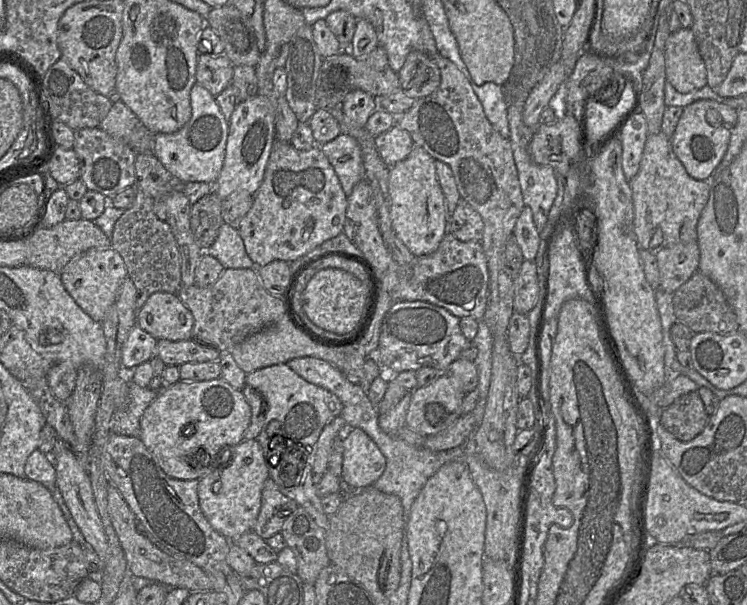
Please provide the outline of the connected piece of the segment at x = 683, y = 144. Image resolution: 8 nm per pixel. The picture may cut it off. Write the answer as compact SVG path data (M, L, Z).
M700 99L683 108L673 136L672 148L690 177L696 180L707 180L721 163L729 145L730 128L725 125L711 126L706 120L708 109L716 108L714 100Z

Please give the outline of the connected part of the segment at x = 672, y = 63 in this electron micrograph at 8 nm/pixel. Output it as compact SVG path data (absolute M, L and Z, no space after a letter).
M691 28L671 32L665 44L667 81L680 93L707 85L707 69Z

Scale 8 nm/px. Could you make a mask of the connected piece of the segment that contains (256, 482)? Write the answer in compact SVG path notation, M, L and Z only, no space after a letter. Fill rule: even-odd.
M256 439L242 440L233 447L222 449L232 457L219 455L214 465L198 481L199 506L214 530L227 539L235 539L241 534L253 531L261 506L264 483L269 478L261 446ZM214 483L220 483L218 493L212 491Z

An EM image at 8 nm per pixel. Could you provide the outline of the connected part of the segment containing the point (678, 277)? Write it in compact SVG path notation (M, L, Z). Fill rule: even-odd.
M698 241L680 242L656 254L660 273L660 288L675 293L692 275L699 271Z

